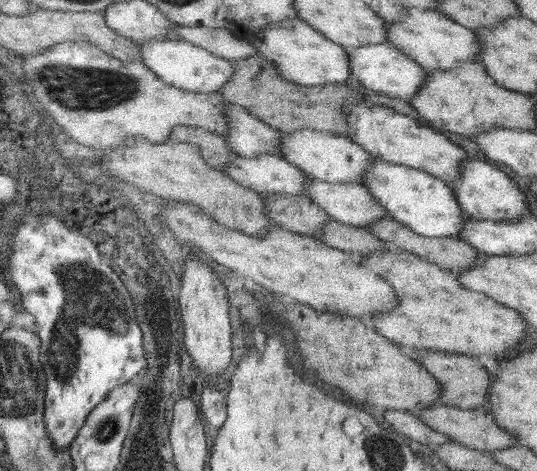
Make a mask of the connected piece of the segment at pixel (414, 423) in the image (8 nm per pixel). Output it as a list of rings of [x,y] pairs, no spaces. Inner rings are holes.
[[[401,410],[389,411],[387,423],[397,429],[407,439],[433,446],[436,443],[453,443],[454,441],[444,433],[436,432],[429,425],[425,425],[417,412]]]

